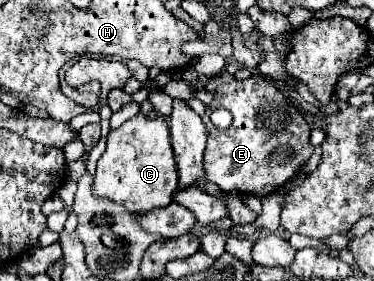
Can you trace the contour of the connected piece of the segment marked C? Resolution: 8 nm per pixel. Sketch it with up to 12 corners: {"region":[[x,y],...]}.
{"region":[[163,117],[111,129],[93,195],[129,211],[173,201]]}

